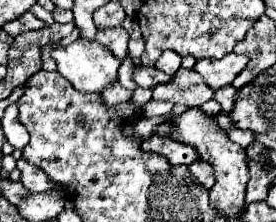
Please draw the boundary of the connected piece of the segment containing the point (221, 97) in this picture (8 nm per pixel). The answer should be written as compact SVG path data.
M226 87L226 89L218 89L214 91L214 101L220 103L224 113L230 113L234 107L234 99L236 99L236 89L234 87Z

